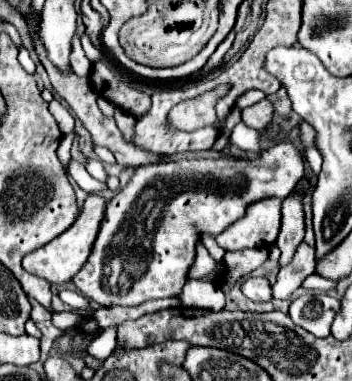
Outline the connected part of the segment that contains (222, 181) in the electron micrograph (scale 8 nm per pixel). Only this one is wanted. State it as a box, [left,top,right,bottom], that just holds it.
[73,142,305,306]

